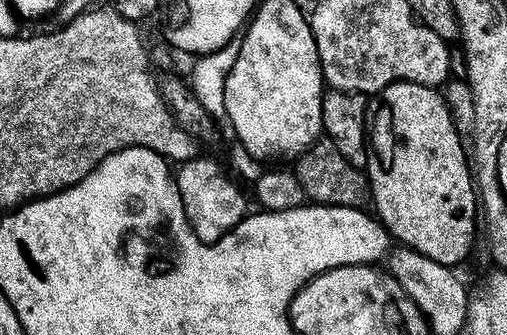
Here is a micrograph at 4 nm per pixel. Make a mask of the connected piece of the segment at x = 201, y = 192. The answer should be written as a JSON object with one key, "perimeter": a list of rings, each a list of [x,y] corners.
{"perimeter":[[[197,156],[179,163],[174,174],[178,196],[182,196],[182,208],[186,212],[186,220],[203,242],[216,242],[226,236],[249,213],[250,207],[244,199],[236,182],[212,158]]]}

